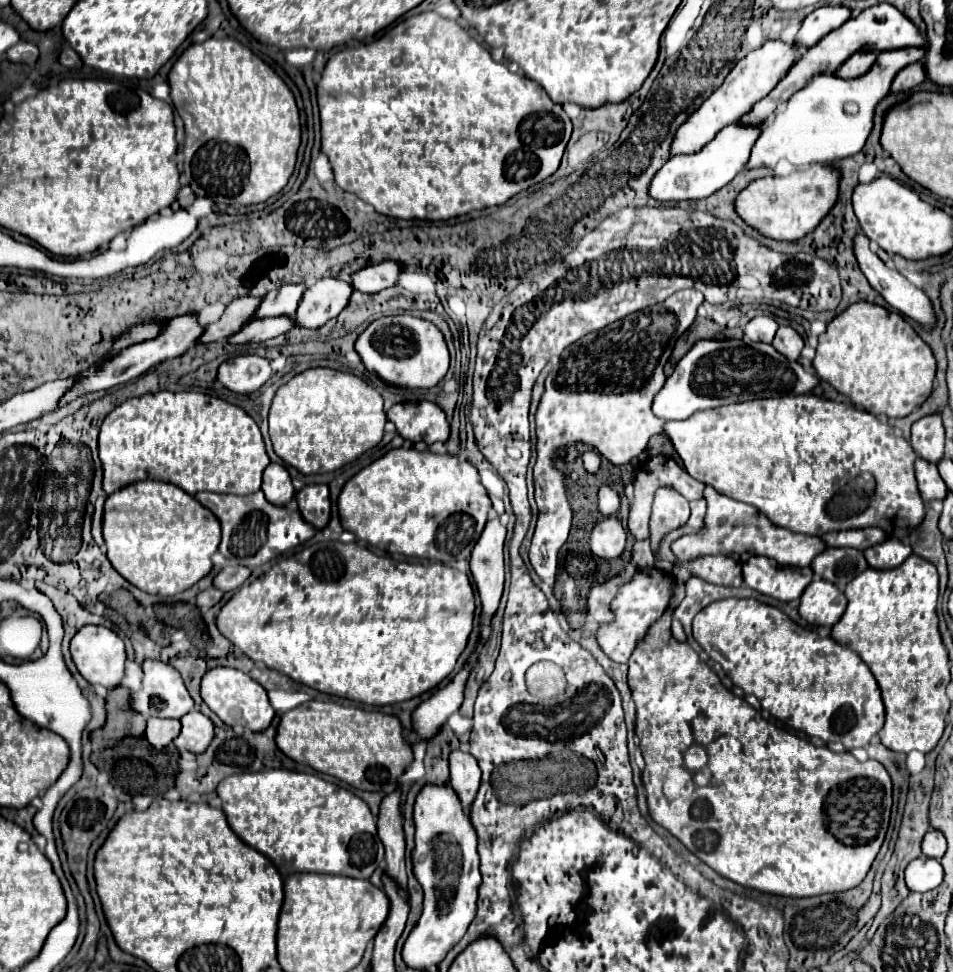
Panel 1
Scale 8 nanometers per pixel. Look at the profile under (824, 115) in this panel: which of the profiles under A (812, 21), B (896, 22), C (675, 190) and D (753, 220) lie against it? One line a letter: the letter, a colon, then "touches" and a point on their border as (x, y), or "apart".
A: apart
B: touches (795, 92)
C: touches (753, 146)
D: touches (800, 168)

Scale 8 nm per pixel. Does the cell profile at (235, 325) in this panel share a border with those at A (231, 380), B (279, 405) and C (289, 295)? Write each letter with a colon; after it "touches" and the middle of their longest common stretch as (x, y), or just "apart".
A: apart
B: apart
C: touches (259, 307)

